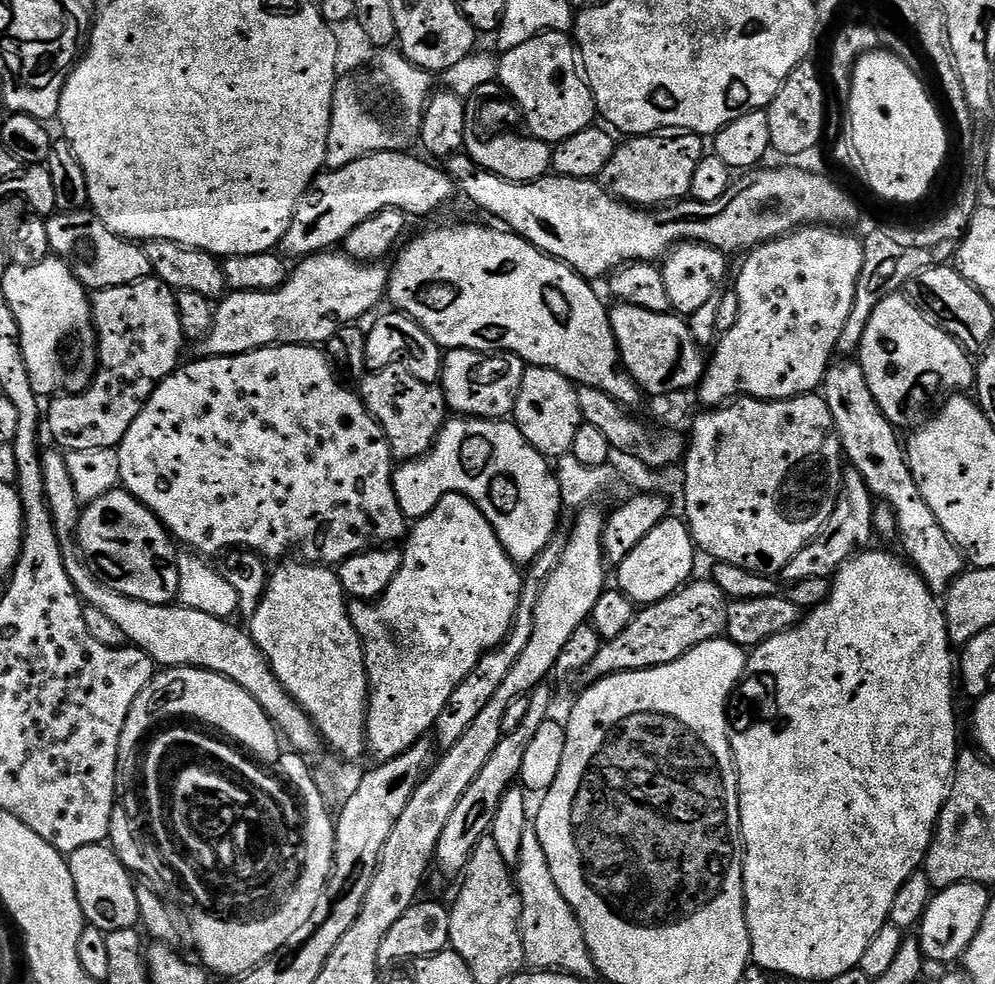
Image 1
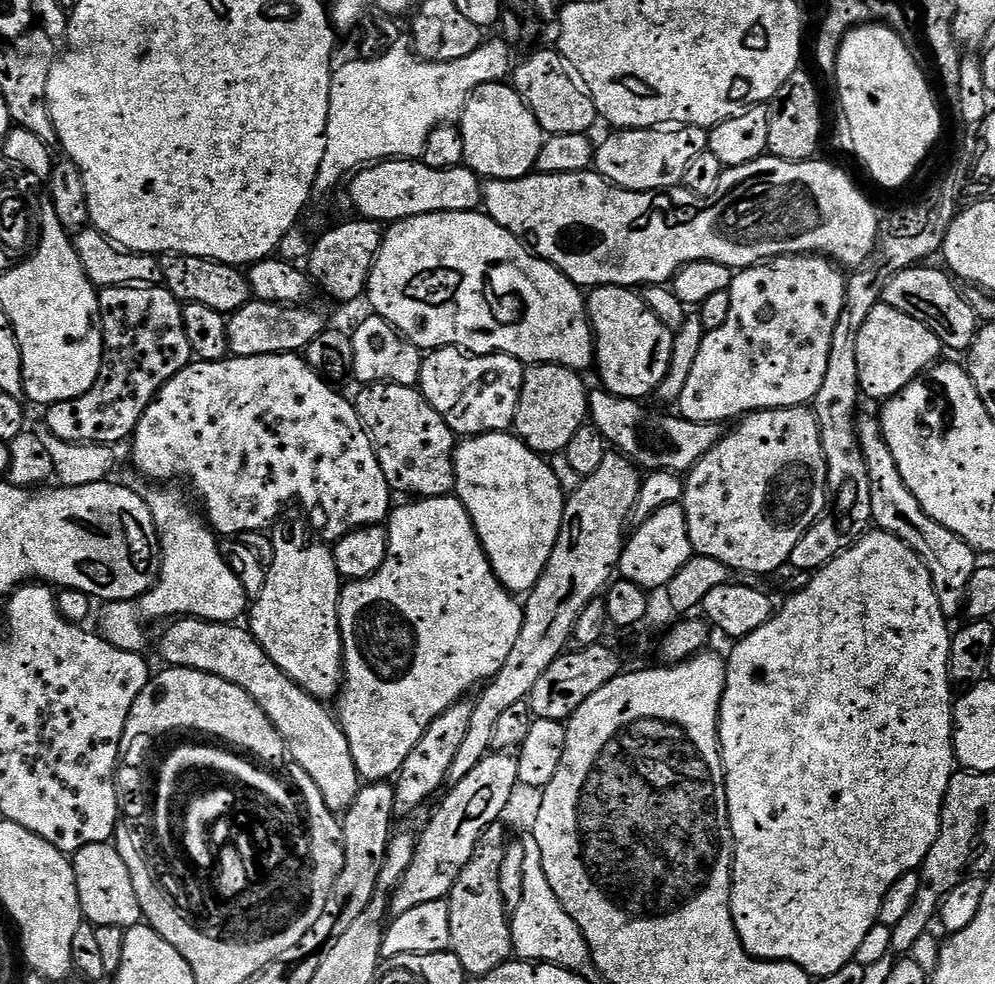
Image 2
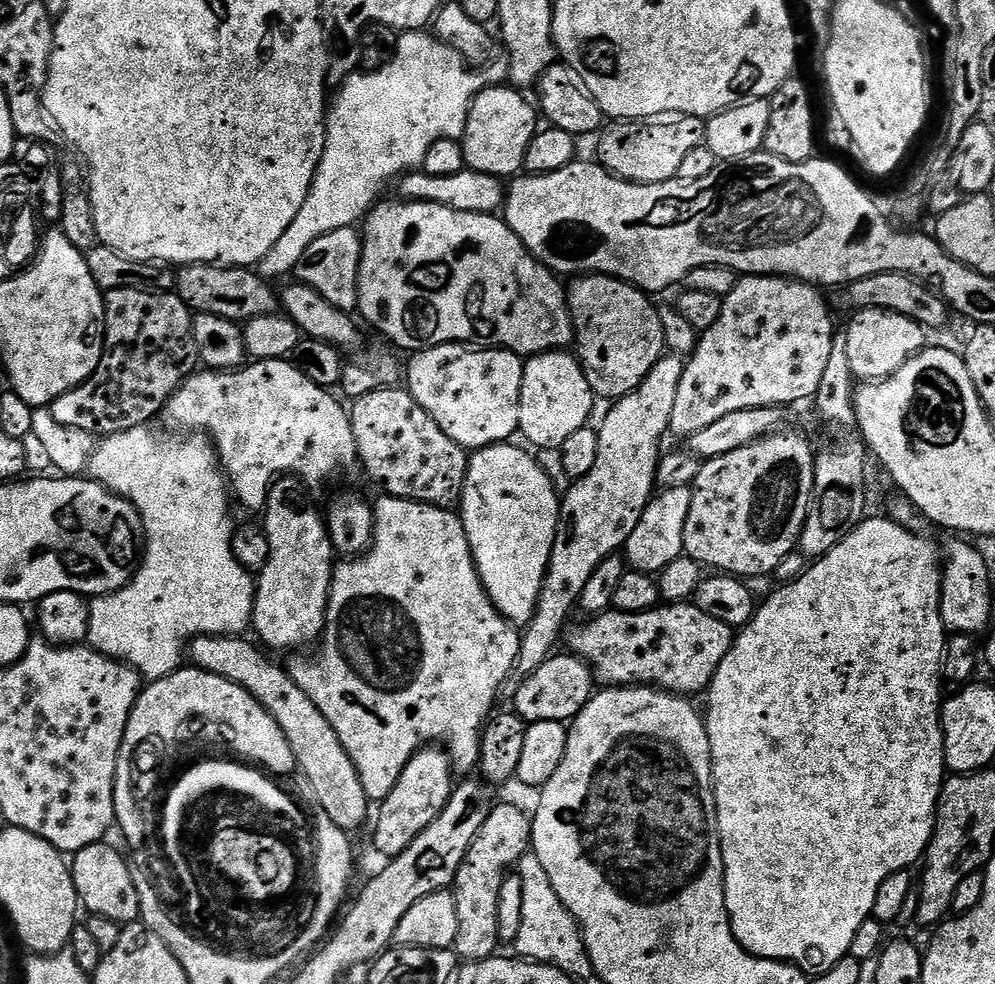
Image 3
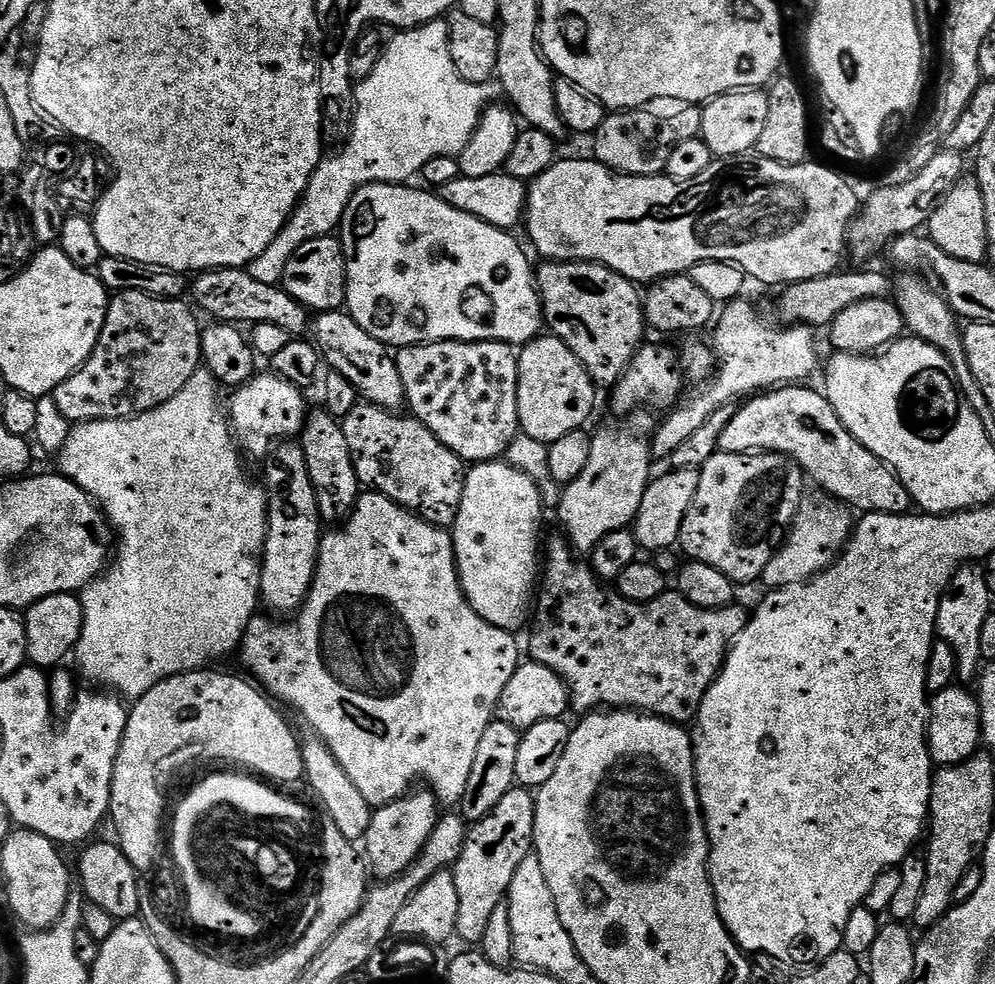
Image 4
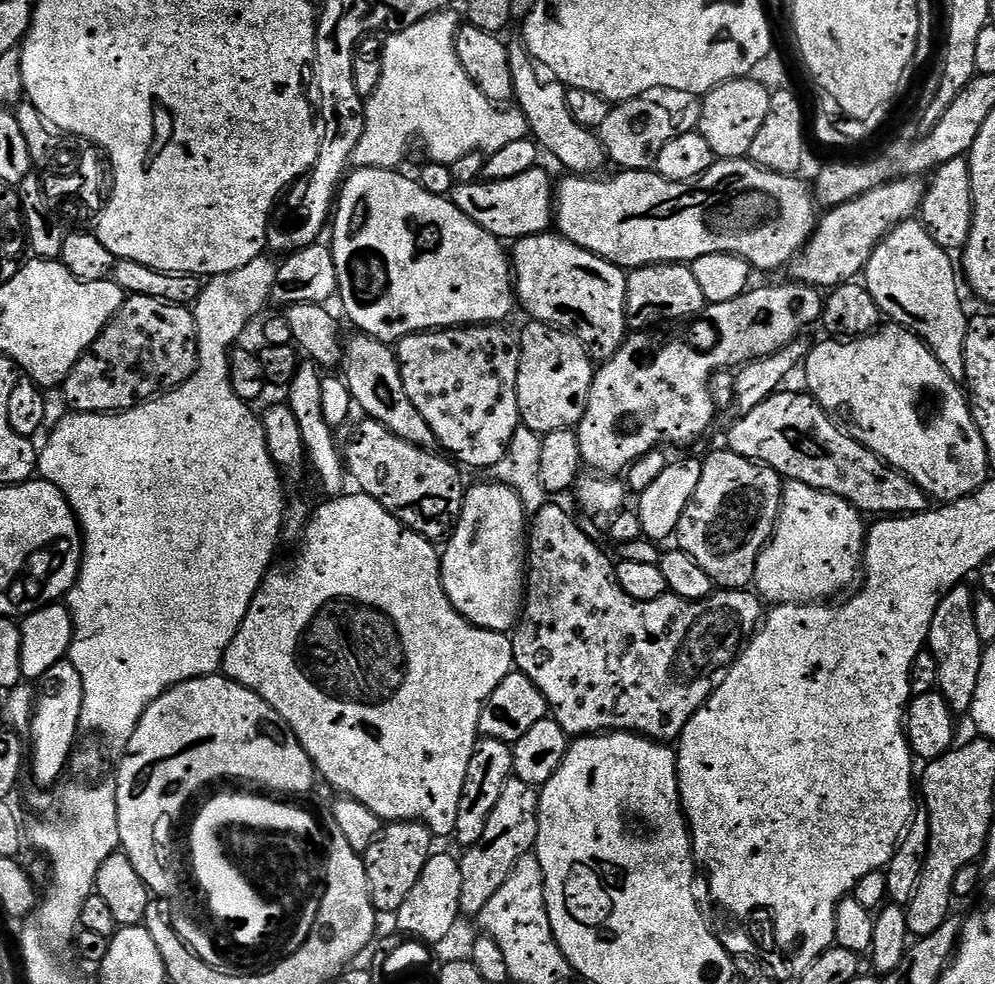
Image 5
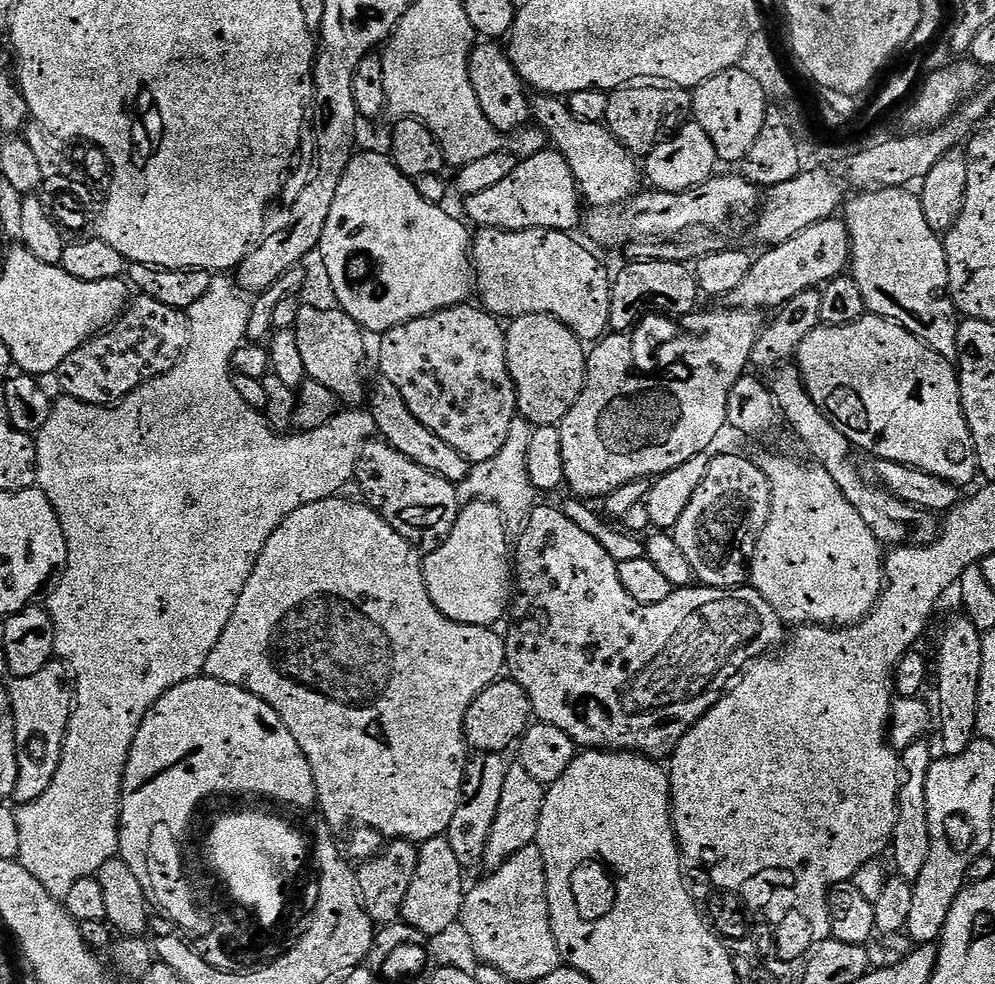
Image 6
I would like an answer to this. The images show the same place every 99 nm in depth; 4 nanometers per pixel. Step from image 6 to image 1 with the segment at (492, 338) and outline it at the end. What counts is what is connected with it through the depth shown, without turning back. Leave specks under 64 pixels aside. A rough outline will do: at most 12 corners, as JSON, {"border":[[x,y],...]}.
{"border":[[444,352],[439,387],[457,417],[516,410],[520,356]]}

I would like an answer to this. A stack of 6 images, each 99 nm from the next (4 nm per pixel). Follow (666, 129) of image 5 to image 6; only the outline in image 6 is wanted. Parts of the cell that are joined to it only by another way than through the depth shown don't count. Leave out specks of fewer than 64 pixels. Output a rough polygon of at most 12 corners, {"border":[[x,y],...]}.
{"border":[[633,82],[609,95],[604,124],[627,152],[647,154],[692,92]]}

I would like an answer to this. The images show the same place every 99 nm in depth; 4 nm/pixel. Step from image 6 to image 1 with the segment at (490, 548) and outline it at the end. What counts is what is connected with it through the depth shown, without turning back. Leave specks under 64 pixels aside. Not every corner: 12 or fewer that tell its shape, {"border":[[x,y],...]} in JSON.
{"border":[[449,419],[392,485],[412,522],[468,496],[518,566],[558,532],[546,457],[507,419]]}

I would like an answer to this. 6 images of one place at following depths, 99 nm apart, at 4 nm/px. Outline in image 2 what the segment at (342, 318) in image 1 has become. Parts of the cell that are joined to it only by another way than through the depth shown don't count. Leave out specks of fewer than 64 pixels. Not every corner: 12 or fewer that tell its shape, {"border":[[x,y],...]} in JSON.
{"border":[[261,300],[228,316],[232,356],[303,353],[326,321]]}

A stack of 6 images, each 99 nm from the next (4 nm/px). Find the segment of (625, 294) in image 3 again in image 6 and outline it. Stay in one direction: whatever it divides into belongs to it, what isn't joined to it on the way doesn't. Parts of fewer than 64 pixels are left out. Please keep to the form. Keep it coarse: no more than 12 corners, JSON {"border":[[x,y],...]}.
{"border":[[481,228],[474,288],[497,318],[609,331],[613,281],[566,232]]}

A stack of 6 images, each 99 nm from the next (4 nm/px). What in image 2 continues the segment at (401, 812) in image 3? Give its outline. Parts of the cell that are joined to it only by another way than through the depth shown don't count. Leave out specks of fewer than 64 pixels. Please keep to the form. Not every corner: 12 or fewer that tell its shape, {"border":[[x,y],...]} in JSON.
{"border":[[471,699],[438,714],[394,780],[397,813],[449,781],[474,714]]}

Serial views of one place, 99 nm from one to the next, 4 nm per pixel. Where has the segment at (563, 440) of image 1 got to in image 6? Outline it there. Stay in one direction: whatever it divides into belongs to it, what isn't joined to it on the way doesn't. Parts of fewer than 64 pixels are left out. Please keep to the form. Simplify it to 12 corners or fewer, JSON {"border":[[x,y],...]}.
{"border":[[515,317],[506,358],[519,415],[559,425],[578,402],[585,345],[558,318]]}

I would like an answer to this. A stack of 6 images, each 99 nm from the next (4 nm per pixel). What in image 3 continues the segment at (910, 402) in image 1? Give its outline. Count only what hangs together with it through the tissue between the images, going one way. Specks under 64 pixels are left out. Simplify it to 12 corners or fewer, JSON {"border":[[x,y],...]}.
{"border":[[861,308],[843,333],[860,382],[893,376],[926,347],[902,314]]}

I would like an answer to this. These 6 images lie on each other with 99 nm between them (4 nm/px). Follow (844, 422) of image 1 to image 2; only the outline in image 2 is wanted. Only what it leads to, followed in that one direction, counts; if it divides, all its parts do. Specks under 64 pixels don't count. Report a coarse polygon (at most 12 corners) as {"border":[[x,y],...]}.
{"border":[[879,419],[858,424],[872,523],[930,570],[963,613],[978,554],[910,494]]}

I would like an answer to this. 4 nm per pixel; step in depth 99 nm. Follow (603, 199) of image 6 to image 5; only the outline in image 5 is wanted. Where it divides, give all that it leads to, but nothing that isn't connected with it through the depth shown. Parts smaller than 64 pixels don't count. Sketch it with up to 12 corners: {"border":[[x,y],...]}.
{"border":[[509,47],[531,139],[569,173],[596,174],[604,143],[574,122],[565,85]]}

